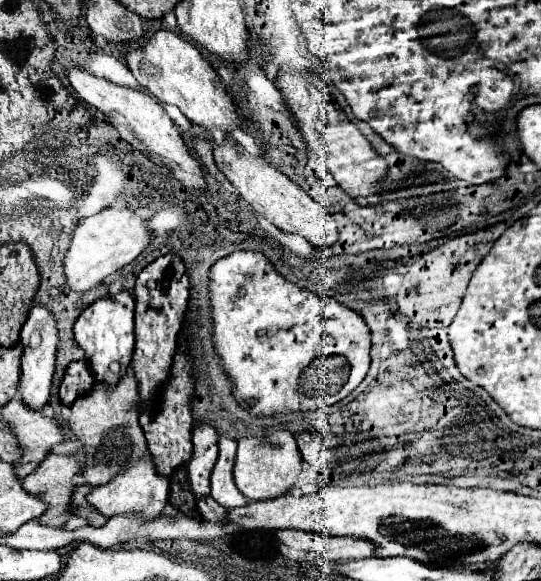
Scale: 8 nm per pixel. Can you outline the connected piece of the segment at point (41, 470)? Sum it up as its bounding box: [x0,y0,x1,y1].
[22,455,80,527]

